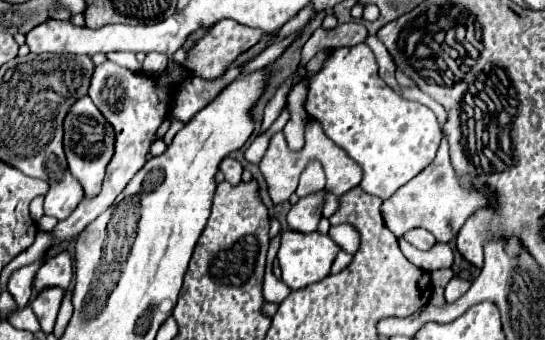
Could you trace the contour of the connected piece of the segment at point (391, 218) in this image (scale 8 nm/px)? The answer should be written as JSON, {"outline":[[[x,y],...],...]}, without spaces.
{"outline":[[[442,130],[442,142],[440,142],[434,162],[426,170],[422,170],[412,182],[402,186],[390,200],[386,200],[380,212],[382,212],[384,224],[396,238],[404,236],[412,228],[424,228],[436,236],[436,241],[449,243],[472,214],[490,206],[490,198],[492,198],[492,192],[488,188],[468,190],[460,184],[450,164],[448,138]]]}

